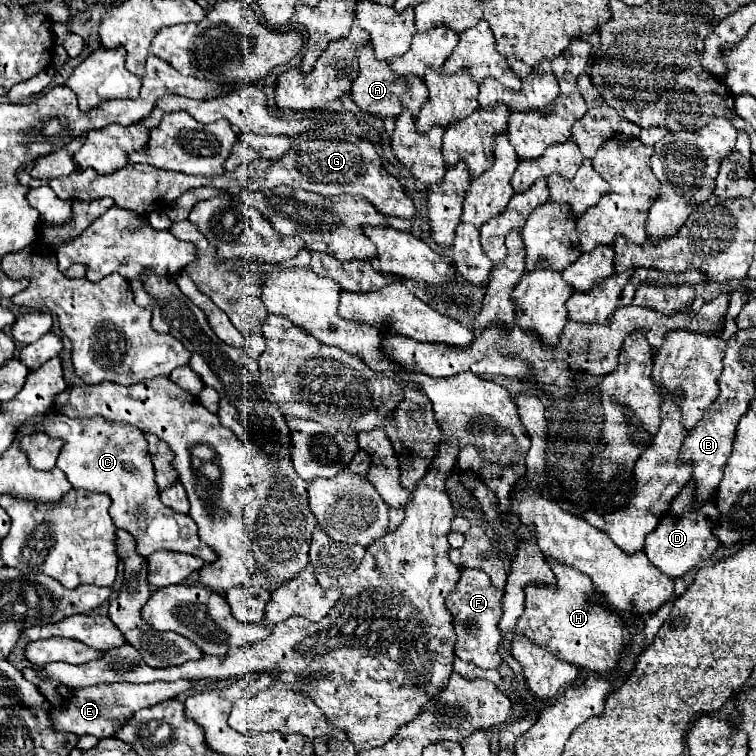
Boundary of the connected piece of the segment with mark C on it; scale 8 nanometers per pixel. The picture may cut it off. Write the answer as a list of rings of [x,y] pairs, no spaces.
[[[54,410],[44,414],[42,426],[44,434],[64,442],[56,466],[66,474],[72,486],[88,492],[106,492],[112,498],[110,516],[118,528],[124,528],[134,536],[136,554],[148,558],[158,550],[170,550],[198,556],[204,562],[216,560],[216,552],[198,538],[196,522],[188,514],[168,510],[168,506],[160,502],[154,466],[140,430],[128,424],[108,422],[100,416],[70,418]]]

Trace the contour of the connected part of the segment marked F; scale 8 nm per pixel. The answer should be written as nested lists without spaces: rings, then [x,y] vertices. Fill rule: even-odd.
[[[464,568],[454,594],[448,596],[446,606],[452,612],[452,622],[454,622],[454,632],[456,632],[454,654],[460,660],[470,662],[482,670],[498,668],[502,664],[502,658],[498,654],[498,644],[502,640],[498,632],[498,620],[502,614],[500,610],[502,592],[490,584],[488,574],[484,574],[484,570]]]

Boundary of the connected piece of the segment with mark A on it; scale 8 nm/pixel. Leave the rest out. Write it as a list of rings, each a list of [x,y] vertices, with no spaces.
[[[366,44],[364,48],[358,48],[356,56],[358,56],[360,68],[358,68],[356,80],[352,82],[350,92],[352,92],[354,102],[360,106],[360,110],[380,116],[380,118],[386,118],[386,116],[396,118],[402,110],[410,110],[410,114],[416,118],[416,114],[420,112],[422,104],[428,98],[428,88],[426,88],[424,80],[418,76],[404,76],[404,78],[396,76],[386,60],[378,60],[374,56],[374,50],[370,44]]]

